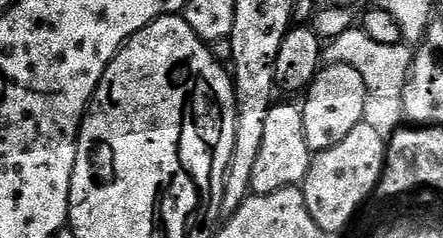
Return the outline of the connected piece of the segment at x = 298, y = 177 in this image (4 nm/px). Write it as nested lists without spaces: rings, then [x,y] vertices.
[[[278,102],[267,113],[267,122],[263,124],[263,145],[259,148],[255,169],[251,169],[250,192],[266,195],[304,184],[313,156],[314,152],[307,145],[307,133],[303,129],[301,107],[298,104]]]

